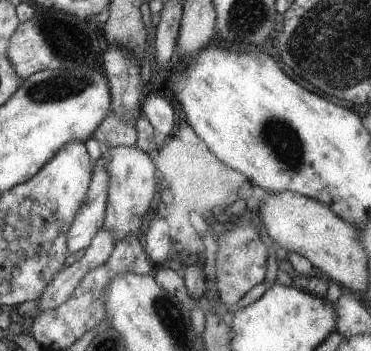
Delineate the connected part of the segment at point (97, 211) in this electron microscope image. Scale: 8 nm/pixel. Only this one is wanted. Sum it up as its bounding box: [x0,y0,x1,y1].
[66,158,107,257]

